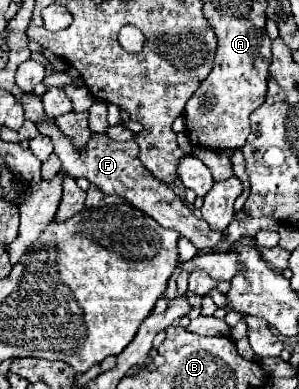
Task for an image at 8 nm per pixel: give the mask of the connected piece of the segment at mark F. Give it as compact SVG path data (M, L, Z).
M45 120L45 122L37 122L35 126L37 126L37 130L41 134L45 134L45 136L49 136L53 140L55 154L59 156L59 160L63 164L63 170L67 174L71 174L73 178L79 178L79 176L87 178L91 184L95 184L105 194L123 196L131 206L135 206L141 212L145 212L147 216L155 218L161 226L173 228L181 236L189 238L199 250L215 250L217 248L223 234L213 232L203 218L197 220L195 214L191 212L191 208L167 184L153 178L149 174L149 170L145 170L141 166L141 162L139 162L139 146L133 140L115 142L107 134L93 134L91 140L87 142L87 150L79 150L77 146L71 144L71 140L67 136L61 134L61 130L55 126L55 122Z

